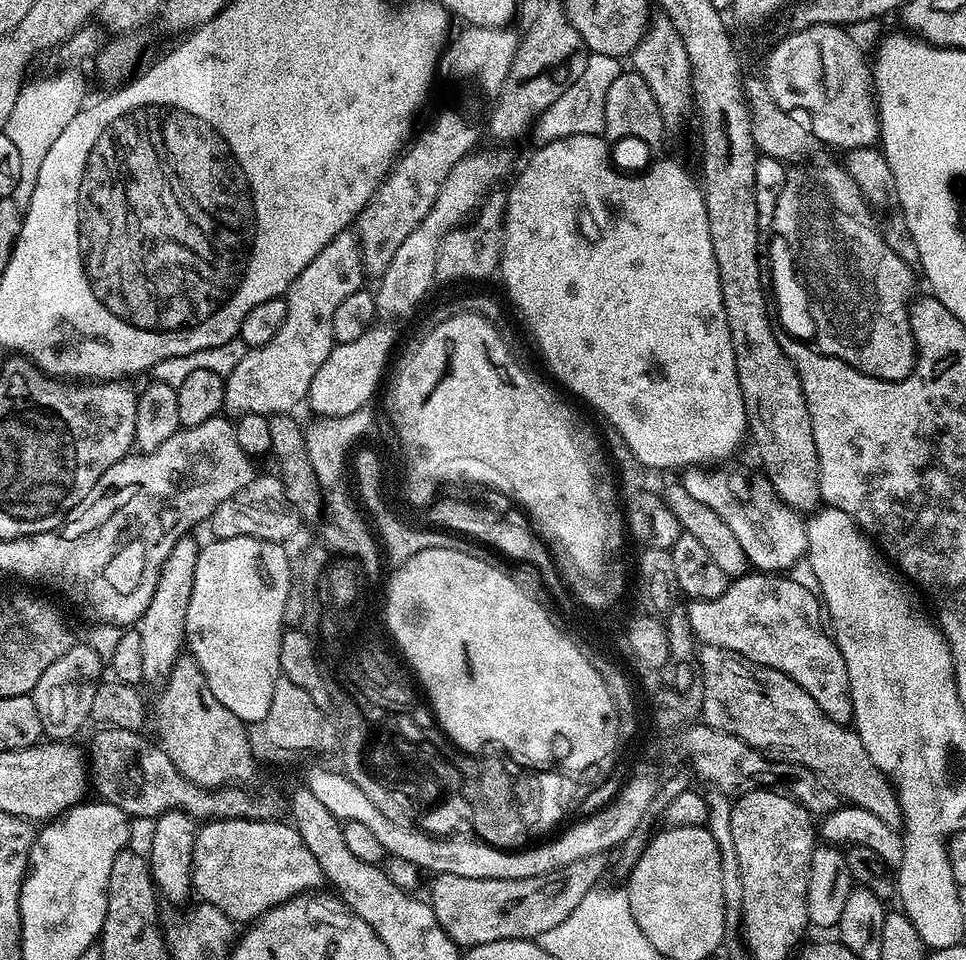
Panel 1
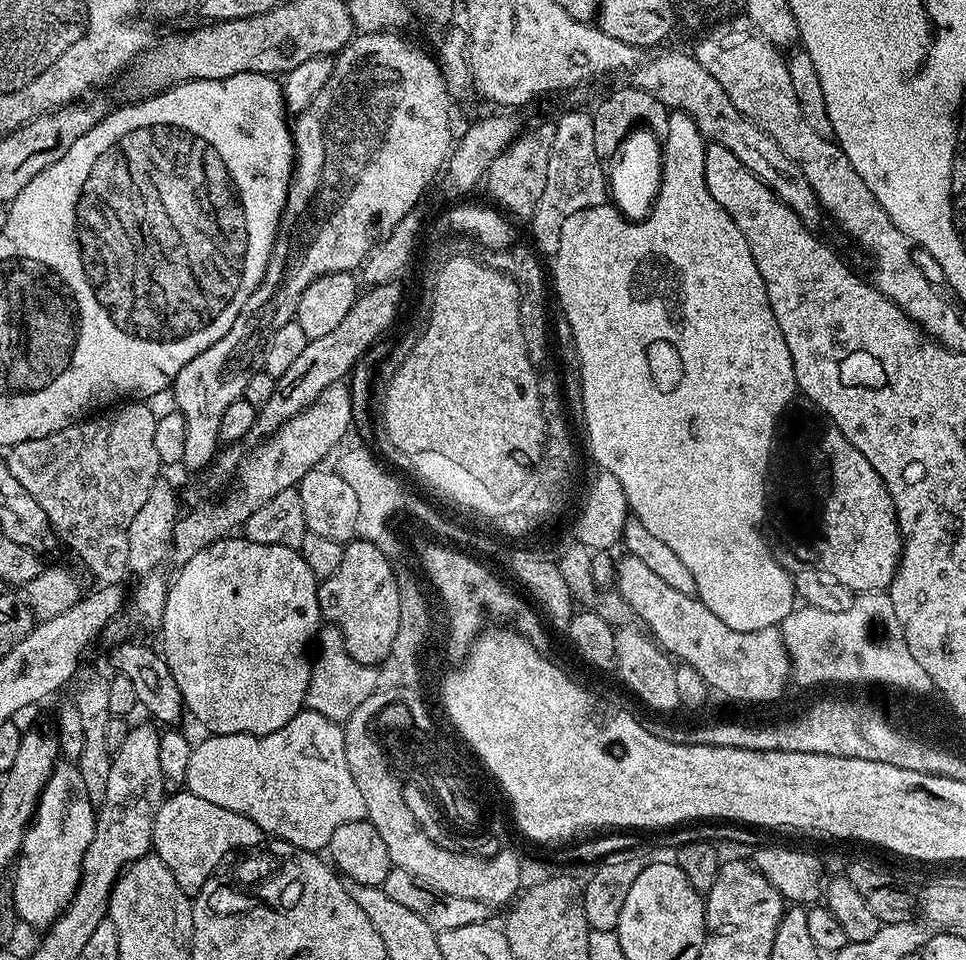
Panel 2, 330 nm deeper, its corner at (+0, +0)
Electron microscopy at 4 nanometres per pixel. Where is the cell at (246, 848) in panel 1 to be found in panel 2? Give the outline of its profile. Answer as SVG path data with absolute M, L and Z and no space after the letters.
M181 790L165 795L160 804L154 818L152 852L166 862L166 870L174 874L174 882L178 882L183 892L195 894L225 863L224 856L254 848L261 840L260 827L250 822L250 818L234 814L234 810L226 810L226 806L214 806L214 802L206 802L206 798L198 798L198 794Z

